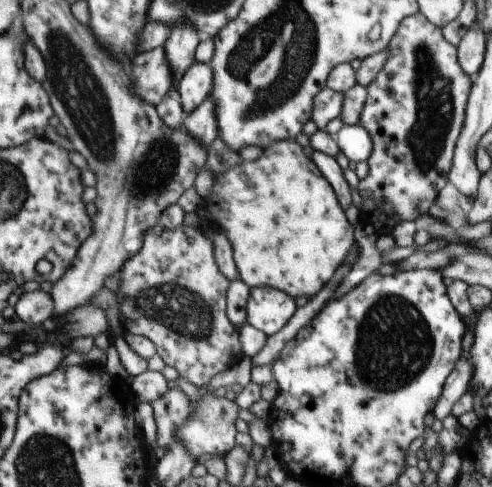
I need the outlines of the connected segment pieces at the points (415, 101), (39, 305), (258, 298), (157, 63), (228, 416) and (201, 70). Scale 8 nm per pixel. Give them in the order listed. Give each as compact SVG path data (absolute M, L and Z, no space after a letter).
M417 12L413 16L405 17L400 22L399 29L396 30L395 36L388 42L385 50L388 52L387 60L383 65L383 68L374 76L374 79L365 87L366 97L363 103L362 111L358 120L359 126L363 127L367 134L370 136L372 142L371 154L367 157L368 174L365 178L361 179L357 185L357 192L362 200L361 212L364 208L369 208L369 196L373 194L381 194L383 196L383 208L385 214L403 214L403 220L414 221L422 214L428 212L428 208L433 204L436 199L437 193L448 182L448 172L452 168L452 154L455 149L456 138L460 136L459 128L463 124L463 110L465 108L465 100L467 98L467 92L469 88L472 88L471 82L469 82L469 75L465 74L464 70L461 70L459 60L456 58L456 47L452 46L443 35L443 31L440 27L435 26L432 22L429 22L421 13Z
M39 289L23 293L14 305L14 314L17 320L35 326L48 322L52 316L53 307L50 293Z
M250 287L246 302L246 322L267 336L279 332L293 316L295 304L276 287Z
M162 47L141 52L137 54L137 58L131 58L129 76L133 78L133 82L137 82L137 94L141 94L147 104L153 102L152 106L155 108L175 86Z
M204 387L199 388L199 400L196 410L190 406L190 417L187 422L176 430L174 439L180 440L187 449L187 452L200 462L203 455L212 457L225 456L234 445L235 426L233 423L237 418L238 406L233 401L216 398L213 393L206 391Z
M195 61L183 73L174 93L179 98L184 114L191 113L211 93L212 69L208 64Z

